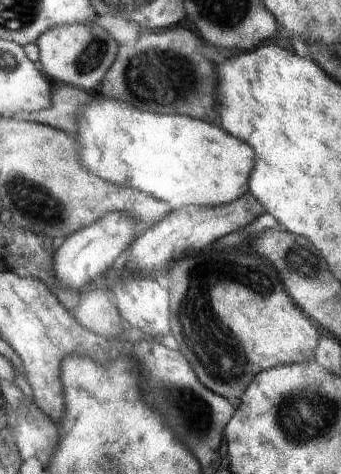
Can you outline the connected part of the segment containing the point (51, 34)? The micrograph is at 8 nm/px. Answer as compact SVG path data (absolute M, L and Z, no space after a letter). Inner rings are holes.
M95 23L53 27L37 40L42 72L55 84L73 85L90 94L97 93L103 77L115 62L119 44L109 32Z

